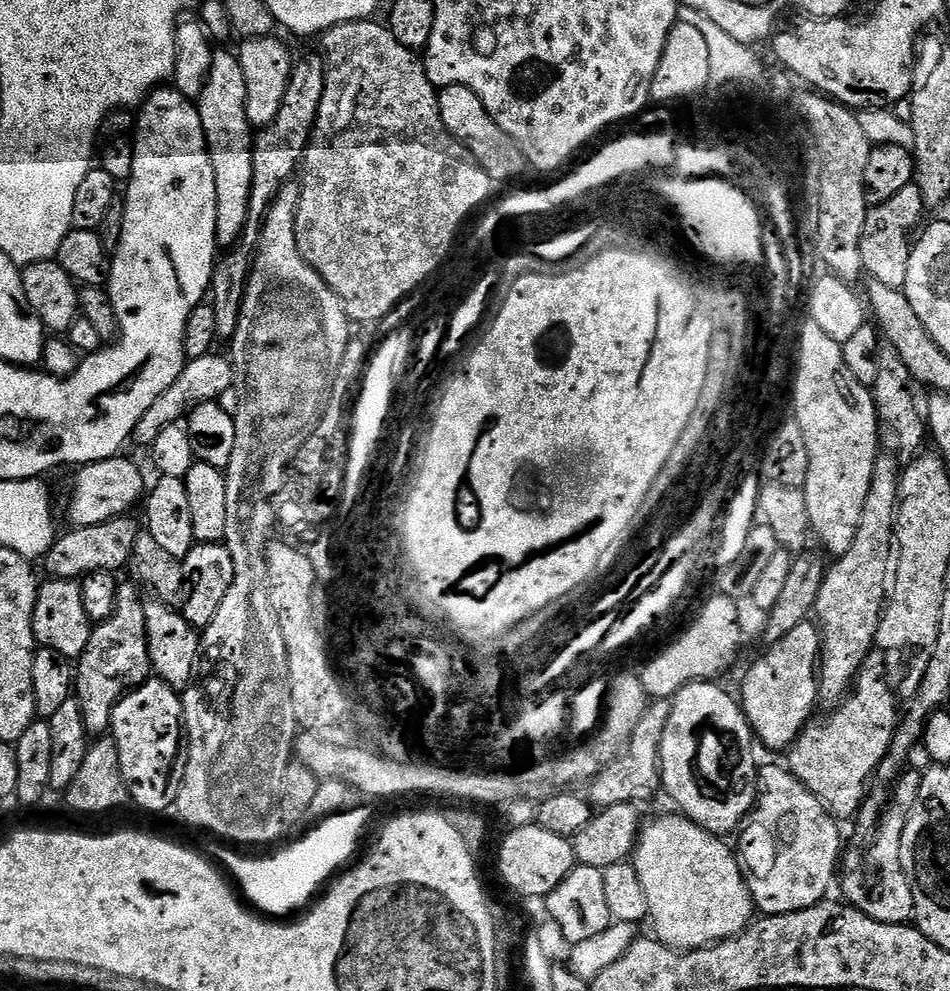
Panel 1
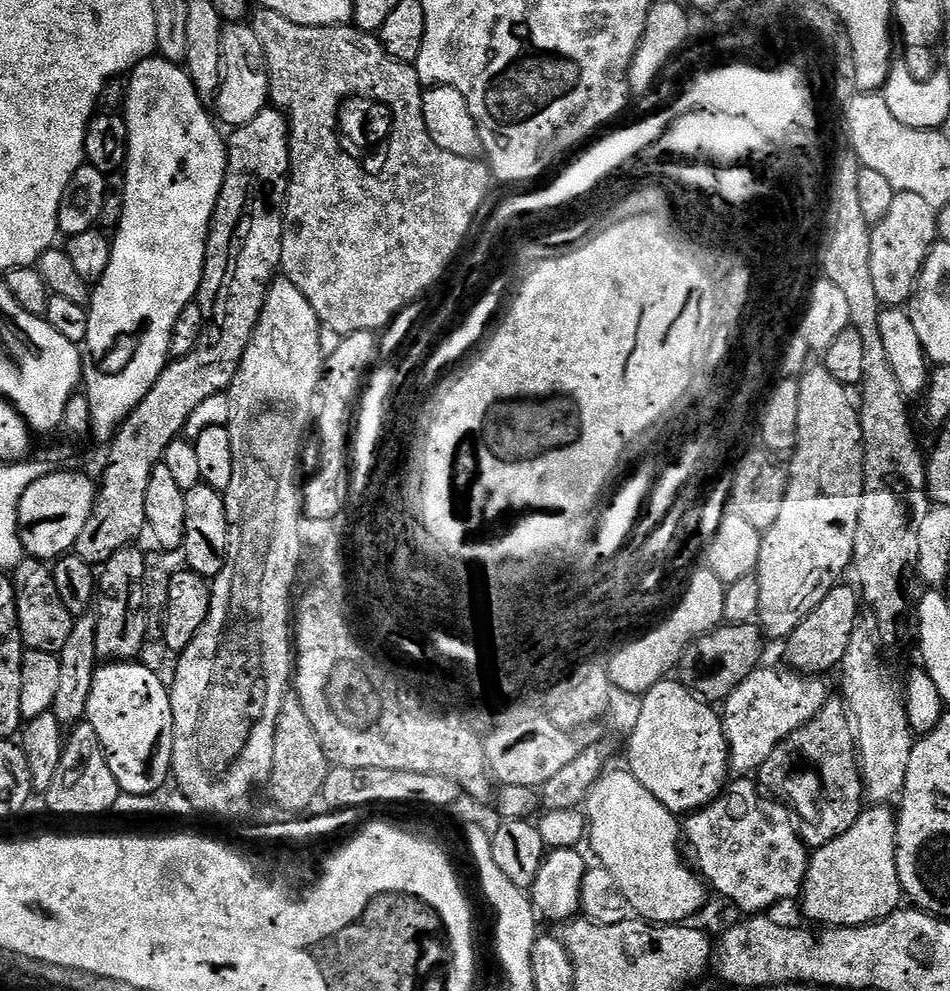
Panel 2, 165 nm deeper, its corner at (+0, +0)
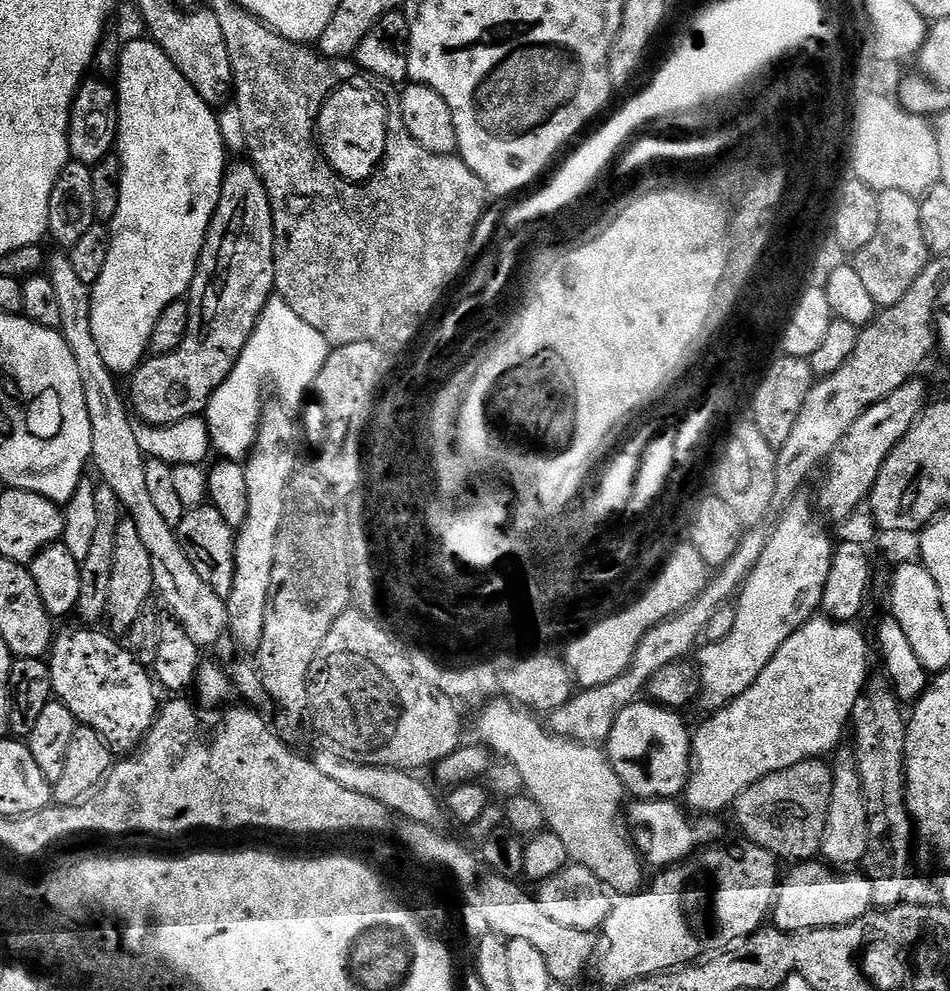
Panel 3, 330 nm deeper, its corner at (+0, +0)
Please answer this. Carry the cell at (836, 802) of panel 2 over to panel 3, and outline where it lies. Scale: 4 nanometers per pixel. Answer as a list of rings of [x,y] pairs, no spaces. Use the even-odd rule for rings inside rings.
[[[820,758],[803,760],[742,790],[736,799],[734,813],[737,826],[744,831],[743,839],[765,848],[781,861],[811,861],[820,851],[832,793],[833,769],[824,763]]]

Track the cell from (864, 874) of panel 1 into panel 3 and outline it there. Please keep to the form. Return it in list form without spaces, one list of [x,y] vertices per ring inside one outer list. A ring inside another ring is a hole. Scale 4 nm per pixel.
[[[797,863],[793,867],[796,869],[785,880],[783,877],[782,883],[777,887],[776,902],[772,906],[770,920],[778,930],[801,932],[815,928],[837,928],[860,920],[873,911],[872,884],[867,875],[856,870],[837,874],[827,863],[816,863]]]

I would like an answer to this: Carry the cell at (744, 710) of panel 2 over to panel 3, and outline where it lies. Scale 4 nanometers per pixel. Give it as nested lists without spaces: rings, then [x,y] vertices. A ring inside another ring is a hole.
[[[823,614],[813,616],[797,632],[790,634],[786,642],[782,642],[782,650],[774,654],[750,690],[711,713],[708,721],[700,729],[695,729],[692,737],[692,771],[688,787],[682,793],[693,813],[720,814],[723,808],[731,809],[738,794],[754,786],[754,782],[803,760],[827,757],[827,752],[834,751],[843,742],[844,731],[847,733],[852,723],[854,706],[870,679],[868,640],[856,627],[852,622],[829,620]]]

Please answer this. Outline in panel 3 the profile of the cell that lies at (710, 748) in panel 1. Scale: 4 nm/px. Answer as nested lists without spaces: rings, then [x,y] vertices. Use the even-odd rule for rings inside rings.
[[[651,702],[631,704],[626,706],[626,710],[622,710],[622,714],[618,714],[618,722],[614,722],[614,730],[610,730],[606,741],[606,755],[612,764],[614,774],[618,774],[618,778],[624,783],[625,793],[642,800],[658,800],[679,797],[688,787],[693,762],[693,733],[690,728],[688,732],[688,728],[680,716],[683,715],[679,711]]]

